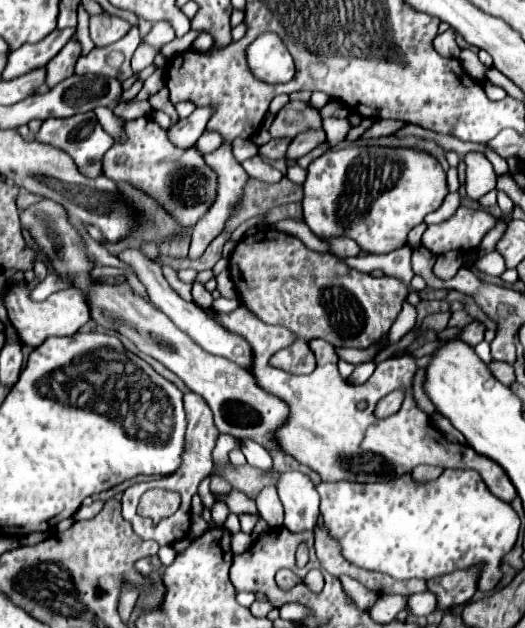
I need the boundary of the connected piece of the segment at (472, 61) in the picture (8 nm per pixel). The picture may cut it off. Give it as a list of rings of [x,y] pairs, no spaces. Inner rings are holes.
[[[462,49],[462,53],[460,53],[460,63],[462,63],[464,71],[470,73],[472,79],[476,79],[476,81],[484,81],[484,79],[486,79],[484,73],[486,73],[488,67],[484,67],[484,65],[480,63],[478,55],[476,55],[472,49]]]

